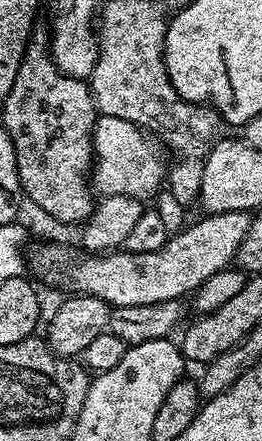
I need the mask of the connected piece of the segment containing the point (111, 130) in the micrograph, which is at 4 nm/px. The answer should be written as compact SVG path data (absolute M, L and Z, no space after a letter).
M103 113L94 124L93 189L102 196L123 194L143 200L153 199L168 178L168 162L162 159L163 147L153 140L141 126Z

